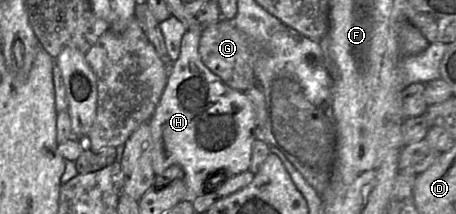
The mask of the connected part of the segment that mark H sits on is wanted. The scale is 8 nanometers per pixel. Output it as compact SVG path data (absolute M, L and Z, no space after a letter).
M194 26L187 29L181 40L180 54L169 68L167 85L149 120L152 139L152 168L156 176L171 165L179 165L188 190L188 198L204 194L210 187L228 177L246 172L251 162L252 144L256 139L256 115L252 102L244 92L226 85L202 62L199 54L200 32Z

